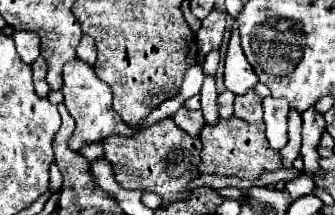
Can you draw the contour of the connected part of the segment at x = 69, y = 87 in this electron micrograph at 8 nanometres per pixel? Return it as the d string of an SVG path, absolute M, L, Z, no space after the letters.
M80 59L70 61L70 63L66 63L62 77L64 77L64 87L62 87L64 105L68 107L70 115L76 121L76 129L74 129L70 141L68 141L70 149L74 149L74 151L78 151L84 145L90 145L94 141L102 141L106 137L112 137L112 135L134 135L140 129L146 129L146 127L166 119L166 117L172 117L174 111L180 109L180 105L176 105L176 107L172 105L176 101L176 97L174 97L174 99L168 99L166 103L158 105L154 111L150 111L150 115L146 115L140 125L128 125L128 123L122 123L120 115L112 109L112 91L110 91L110 87L94 75L94 69L90 65L82 63Z

